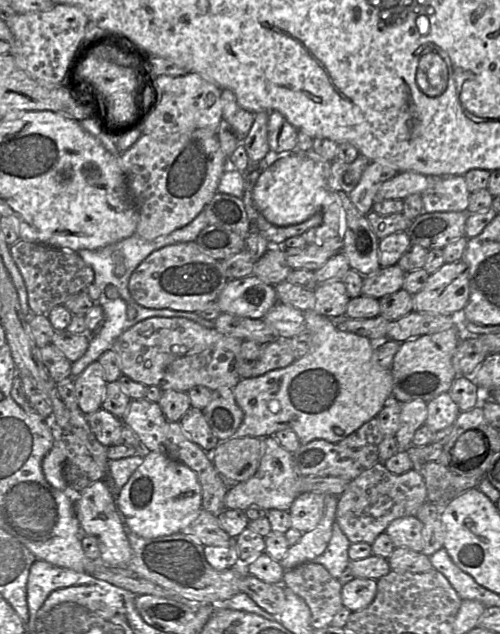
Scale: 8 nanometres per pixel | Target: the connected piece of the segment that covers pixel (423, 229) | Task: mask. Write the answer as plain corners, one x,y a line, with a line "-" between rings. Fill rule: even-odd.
467,212
423,213
411,222
405,232
413,244
428,250
443,249
465,236
467,217

